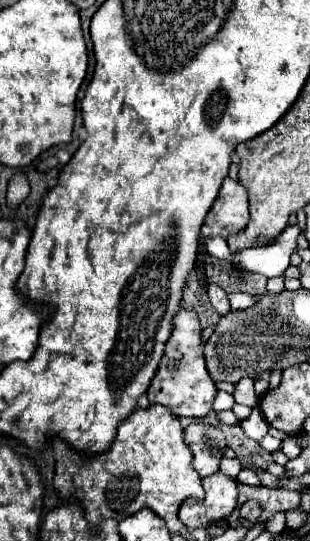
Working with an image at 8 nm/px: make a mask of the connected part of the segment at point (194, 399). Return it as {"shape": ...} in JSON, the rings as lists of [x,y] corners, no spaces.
{"shape":[[[180,310],[174,318],[174,330],[166,344],[164,358],[160,368],[148,388],[150,404],[162,404],[172,410],[174,416],[188,416],[188,418],[202,418],[212,410],[212,402],[216,396],[216,386],[206,370],[204,354],[202,354],[202,338],[200,338],[200,322],[198,314],[190,310]]]}

